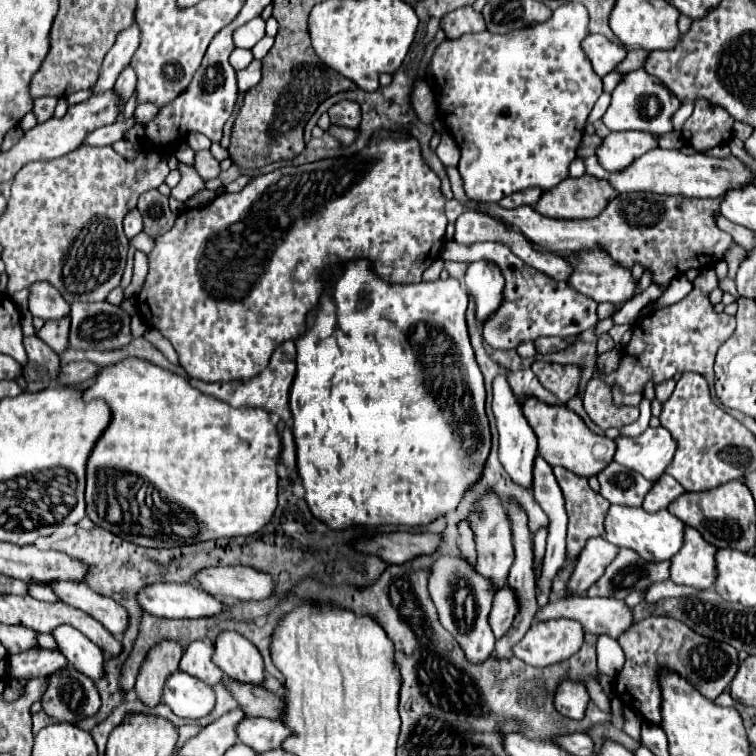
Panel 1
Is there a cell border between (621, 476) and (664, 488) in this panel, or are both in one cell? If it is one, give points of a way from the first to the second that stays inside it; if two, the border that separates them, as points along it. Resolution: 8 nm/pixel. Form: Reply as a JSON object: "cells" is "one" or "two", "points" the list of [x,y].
{"cells":"two","points":[[641,507],[644,498],[646,497],[646,494],[650,492],[650,490],[654,487],[655,483]]}

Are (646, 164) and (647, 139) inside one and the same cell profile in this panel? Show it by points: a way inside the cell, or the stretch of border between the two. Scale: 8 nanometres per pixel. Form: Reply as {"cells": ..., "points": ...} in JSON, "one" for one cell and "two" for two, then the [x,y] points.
{"cells":"two","points":[[595,155],[598,157],[602,168],[610,172],[619,172],[626,169],[651,149],[658,147]]}

